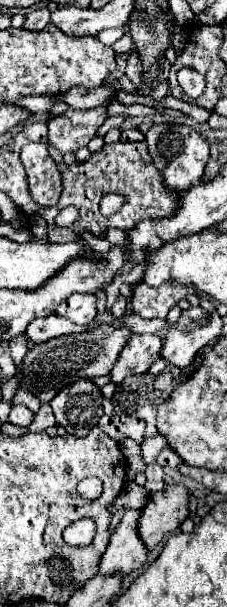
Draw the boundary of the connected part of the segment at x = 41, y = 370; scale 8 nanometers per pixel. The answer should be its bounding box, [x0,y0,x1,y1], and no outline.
[22,325,132,403]

